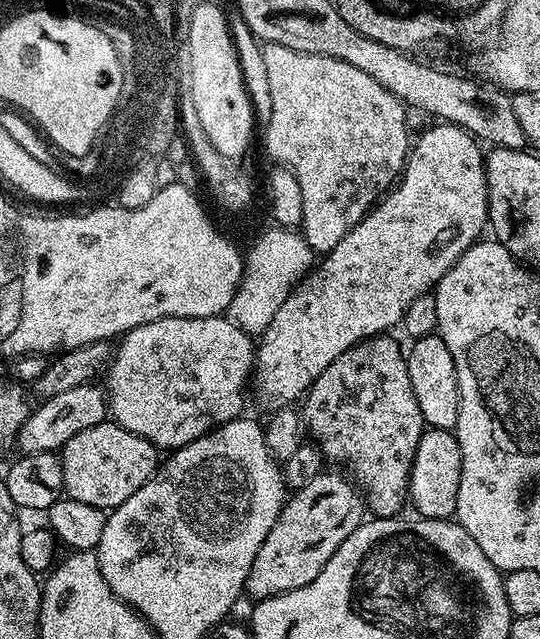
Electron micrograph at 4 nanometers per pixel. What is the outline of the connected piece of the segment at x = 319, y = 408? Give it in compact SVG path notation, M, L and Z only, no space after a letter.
M389 334L373 336L339 354L339 358L335 358L319 378L315 378L299 408L308 435L309 432L313 435L310 436L312 443L320 448L326 461L334 460L349 467L348 475L363 489L363 499L374 517L402 515L401 507L406 507L409 498L409 475L415 462L415 450L427 427L415 399L415 390L411 390L406 353L391 337Z

